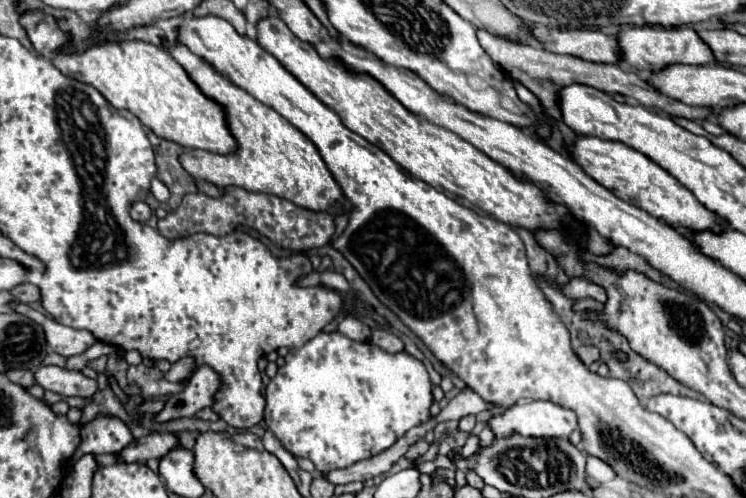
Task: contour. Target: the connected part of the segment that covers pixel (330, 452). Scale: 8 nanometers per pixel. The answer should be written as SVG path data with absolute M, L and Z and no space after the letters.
M321 332L303 348L285 356L285 366L265 390L265 424L297 458L309 458L319 472L347 468L395 444L409 428L425 422L433 404L425 366L407 352L389 354L371 342L355 342L339 332Z

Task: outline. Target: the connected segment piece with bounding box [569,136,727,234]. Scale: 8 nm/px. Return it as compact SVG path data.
M577 136L577 142L569 148L571 158L599 184L611 190L625 202L649 212L651 216L663 220L671 228L687 228L689 232L723 232L727 224L717 218L711 210L707 210L691 190L687 190L681 182L677 182L667 170L655 164L645 154L625 146L623 142L611 142L591 136Z

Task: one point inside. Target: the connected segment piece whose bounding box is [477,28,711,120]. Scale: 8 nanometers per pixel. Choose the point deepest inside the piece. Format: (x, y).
(543, 73)

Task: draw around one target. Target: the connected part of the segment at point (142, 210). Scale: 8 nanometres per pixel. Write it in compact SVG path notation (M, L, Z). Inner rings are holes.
M135 202L133 208L131 208L131 218L137 220L137 222L147 222L151 214L153 212L151 212L151 208L145 202Z

